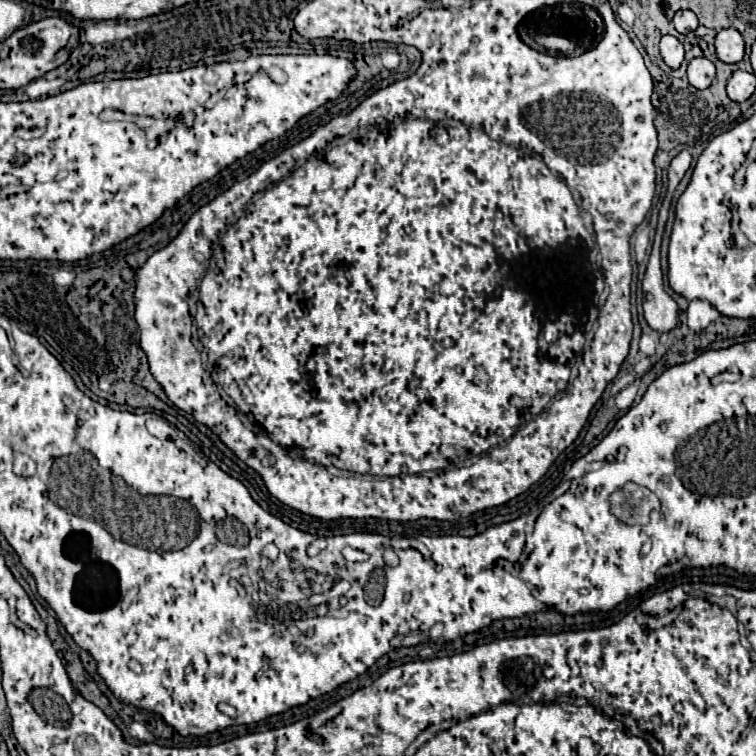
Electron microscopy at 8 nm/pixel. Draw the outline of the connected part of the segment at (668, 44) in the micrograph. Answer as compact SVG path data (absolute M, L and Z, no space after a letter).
M662 36L660 40L660 56L670 68L678 68L684 60L684 46L674 36Z

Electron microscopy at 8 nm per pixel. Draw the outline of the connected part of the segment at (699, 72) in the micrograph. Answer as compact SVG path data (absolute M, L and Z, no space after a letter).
M692 58L688 64L688 82L698 88L704 90L712 84L714 80L714 64L708 58Z

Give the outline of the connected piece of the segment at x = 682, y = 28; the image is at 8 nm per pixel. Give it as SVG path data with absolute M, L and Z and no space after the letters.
M678 10L674 14L672 24L680 34L688 34L688 32L694 32L698 28L698 18L692 10Z

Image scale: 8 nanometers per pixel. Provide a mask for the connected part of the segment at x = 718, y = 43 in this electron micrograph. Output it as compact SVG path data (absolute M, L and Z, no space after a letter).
M724 28L716 34L714 38L714 46L716 46L716 56L718 60L726 62L726 64L734 64L740 62L744 56L744 40L742 34L734 28Z

